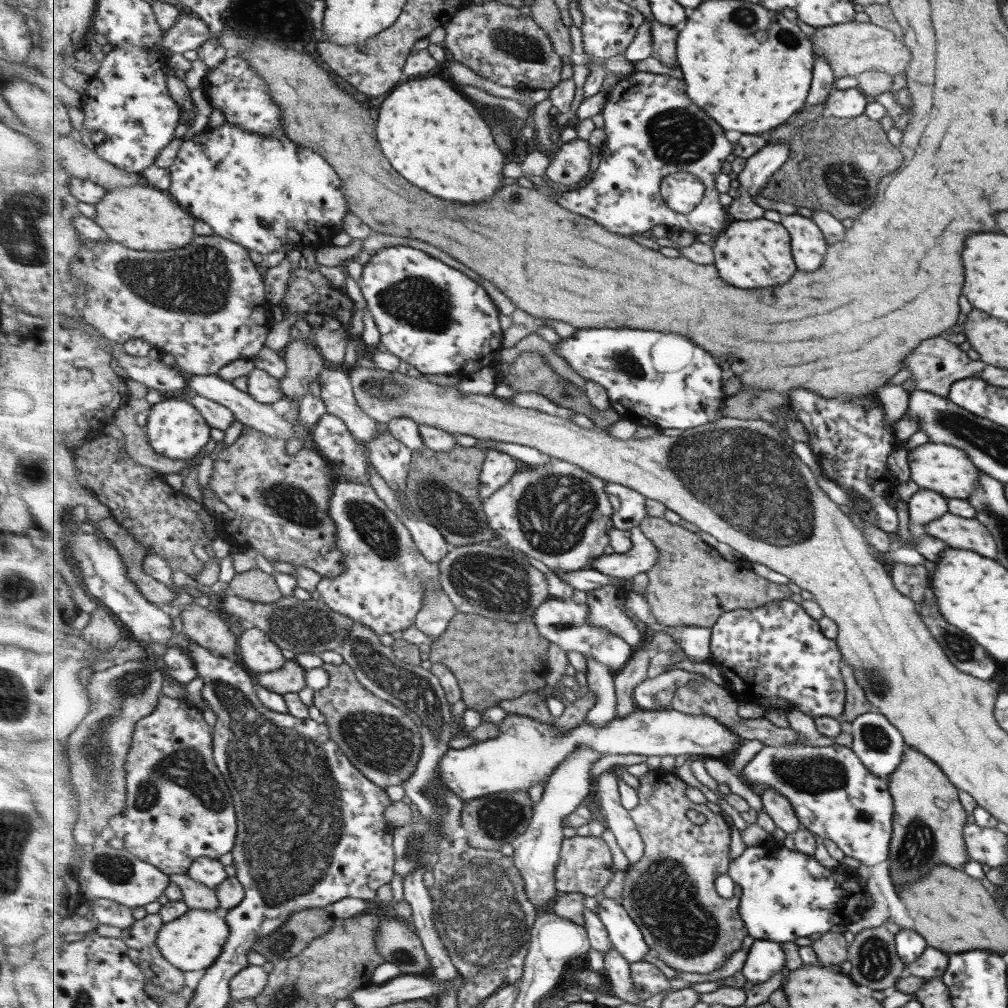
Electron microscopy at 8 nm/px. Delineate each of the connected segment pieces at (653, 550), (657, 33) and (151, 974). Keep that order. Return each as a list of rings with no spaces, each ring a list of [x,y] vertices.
[[[641,527],[631,528],[634,549],[627,554],[604,555],[594,563],[594,569],[613,577],[634,577],[647,573],[659,561],[659,548],[642,532]]]
[[[655,19],[651,23],[652,57],[669,68],[677,68],[677,36],[681,28],[672,27]]]
[[[158,913],[136,920],[121,937],[131,947],[131,957],[145,971],[146,978],[167,992],[181,992],[185,988],[185,971],[173,966],[157,946],[159,930],[166,922]]]

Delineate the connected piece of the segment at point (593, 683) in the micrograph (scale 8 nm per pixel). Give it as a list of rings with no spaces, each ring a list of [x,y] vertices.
[[[588,659],[586,675],[589,690],[597,694],[597,703],[587,713],[587,719],[583,723],[603,728],[618,716],[618,691],[615,686],[615,674],[603,664]]]

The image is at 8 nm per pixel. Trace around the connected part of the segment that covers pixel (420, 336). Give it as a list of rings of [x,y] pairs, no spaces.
[[[399,245],[369,254],[364,260],[364,273],[358,284],[368,308],[375,316],[385,350],[414,366],[423,376],[441,374],[464,377],[485,367],[498,366],[502,361],[504,331],[500,322],[501,312],[481,283],[461,270],[447,266],[423,250]]]

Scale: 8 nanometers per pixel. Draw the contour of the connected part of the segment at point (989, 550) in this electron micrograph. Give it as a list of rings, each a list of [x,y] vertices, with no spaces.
[[[949,512],[924,525],[927,536],[945,542],[948,549],[971,550],[985,558],[995,558],[995,542],[975,517],[961,518]]]

